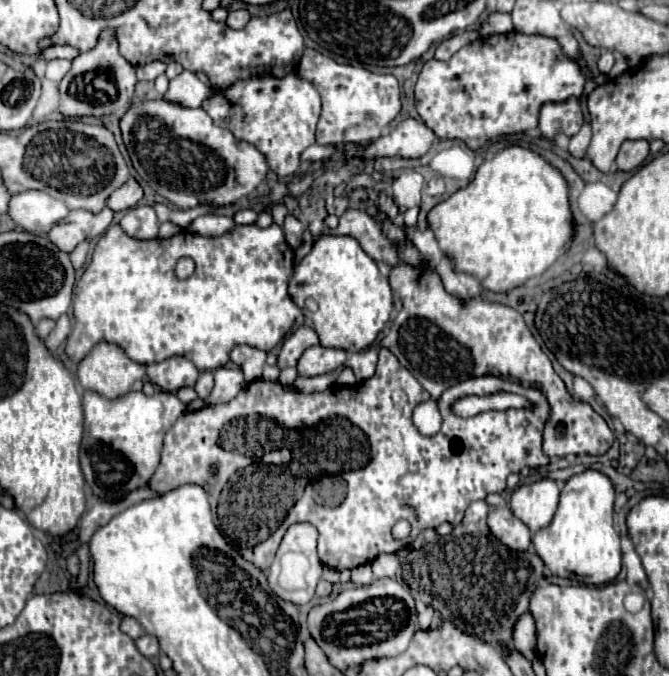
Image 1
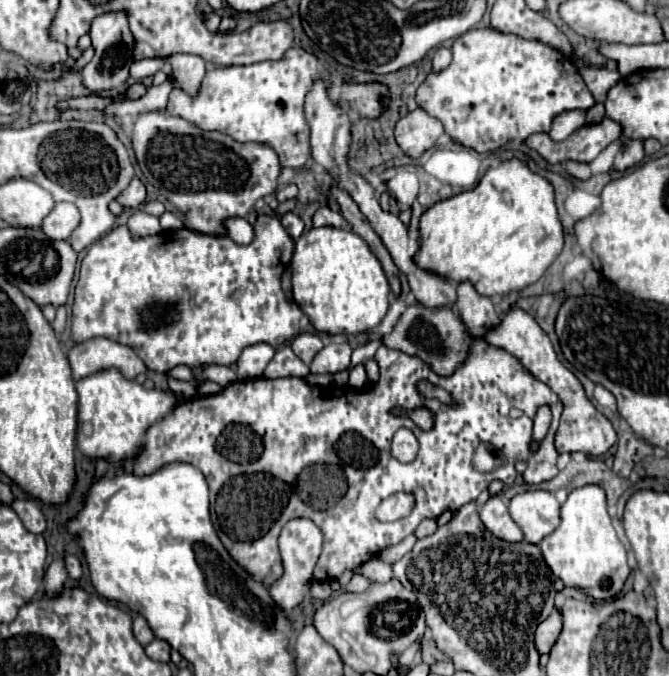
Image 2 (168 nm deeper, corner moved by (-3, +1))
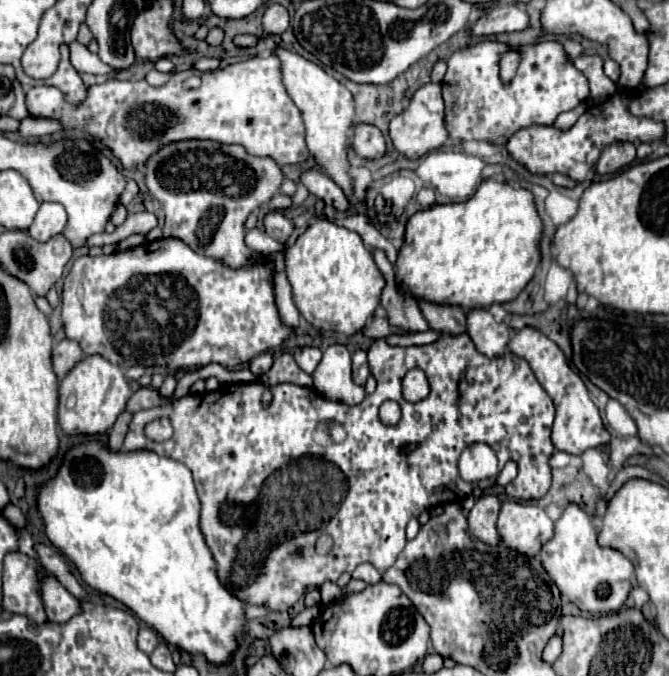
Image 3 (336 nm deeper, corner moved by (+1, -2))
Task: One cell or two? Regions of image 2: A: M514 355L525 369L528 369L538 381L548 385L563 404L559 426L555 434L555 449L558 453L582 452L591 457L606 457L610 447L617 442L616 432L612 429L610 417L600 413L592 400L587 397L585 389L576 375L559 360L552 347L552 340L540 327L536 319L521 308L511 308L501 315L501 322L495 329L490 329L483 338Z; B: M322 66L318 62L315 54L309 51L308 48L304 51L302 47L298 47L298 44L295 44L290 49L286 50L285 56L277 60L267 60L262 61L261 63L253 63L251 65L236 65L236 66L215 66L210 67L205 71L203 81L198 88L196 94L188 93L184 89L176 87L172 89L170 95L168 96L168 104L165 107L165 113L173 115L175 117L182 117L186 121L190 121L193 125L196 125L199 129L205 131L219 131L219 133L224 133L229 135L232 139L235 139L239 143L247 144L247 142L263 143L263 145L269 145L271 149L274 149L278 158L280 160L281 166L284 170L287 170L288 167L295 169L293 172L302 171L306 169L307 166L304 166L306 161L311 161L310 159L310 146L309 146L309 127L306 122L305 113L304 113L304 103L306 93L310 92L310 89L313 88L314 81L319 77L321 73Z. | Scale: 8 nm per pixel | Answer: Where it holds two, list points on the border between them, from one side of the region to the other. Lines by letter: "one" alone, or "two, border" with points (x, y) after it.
A: one
B: one

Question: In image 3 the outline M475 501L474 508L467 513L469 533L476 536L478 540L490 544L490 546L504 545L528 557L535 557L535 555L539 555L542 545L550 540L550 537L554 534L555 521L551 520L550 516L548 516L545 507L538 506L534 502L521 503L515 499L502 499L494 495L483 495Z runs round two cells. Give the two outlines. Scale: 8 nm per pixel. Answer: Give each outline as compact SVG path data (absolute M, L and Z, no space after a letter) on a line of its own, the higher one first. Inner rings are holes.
M483 495L475 501L474 508L467 513L469 533L490 546L501 545L502 538L501 533L498 533L497 520L502 498Z
M511 498L501 501L497 528L501 533L501 545L507 548L535 557L553 536L554 526L555 521L548 516L545 507Z

